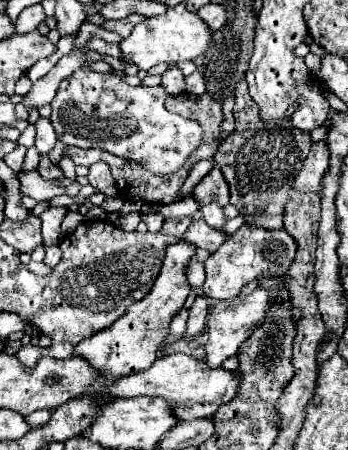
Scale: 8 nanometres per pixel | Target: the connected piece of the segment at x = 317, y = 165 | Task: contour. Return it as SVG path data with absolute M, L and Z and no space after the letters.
M324 140L314 142L310 148L310 154L306 156L304 168L300 170L298 178L294 180L296 192L318 192L322 178L328 170L328 144Z

